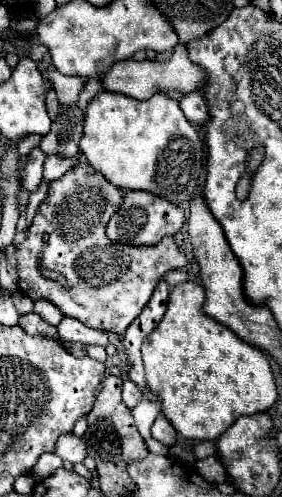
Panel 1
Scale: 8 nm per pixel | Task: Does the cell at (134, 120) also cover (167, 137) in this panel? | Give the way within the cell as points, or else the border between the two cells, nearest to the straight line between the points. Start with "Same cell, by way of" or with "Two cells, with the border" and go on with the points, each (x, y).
Same cell, by way of (151, 128)

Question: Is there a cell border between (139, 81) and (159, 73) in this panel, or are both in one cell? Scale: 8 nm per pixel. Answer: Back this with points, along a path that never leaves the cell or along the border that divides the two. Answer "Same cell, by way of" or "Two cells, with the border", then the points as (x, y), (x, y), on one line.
Same cell, by way of (149, 81)

